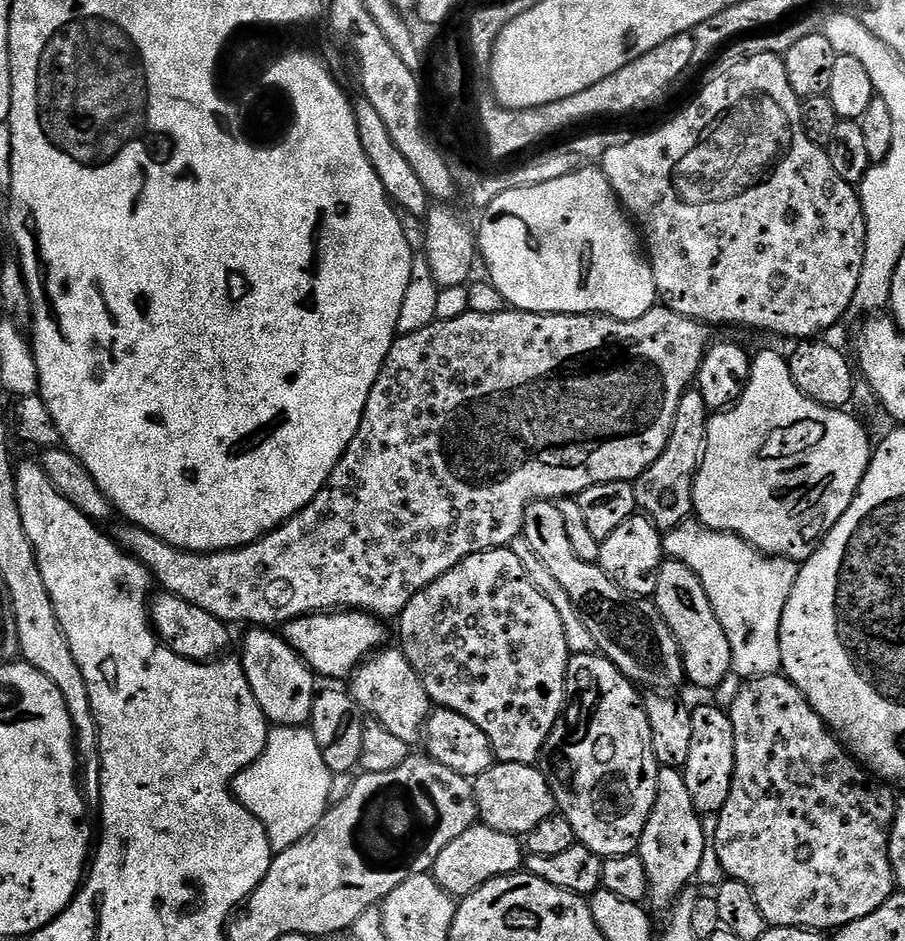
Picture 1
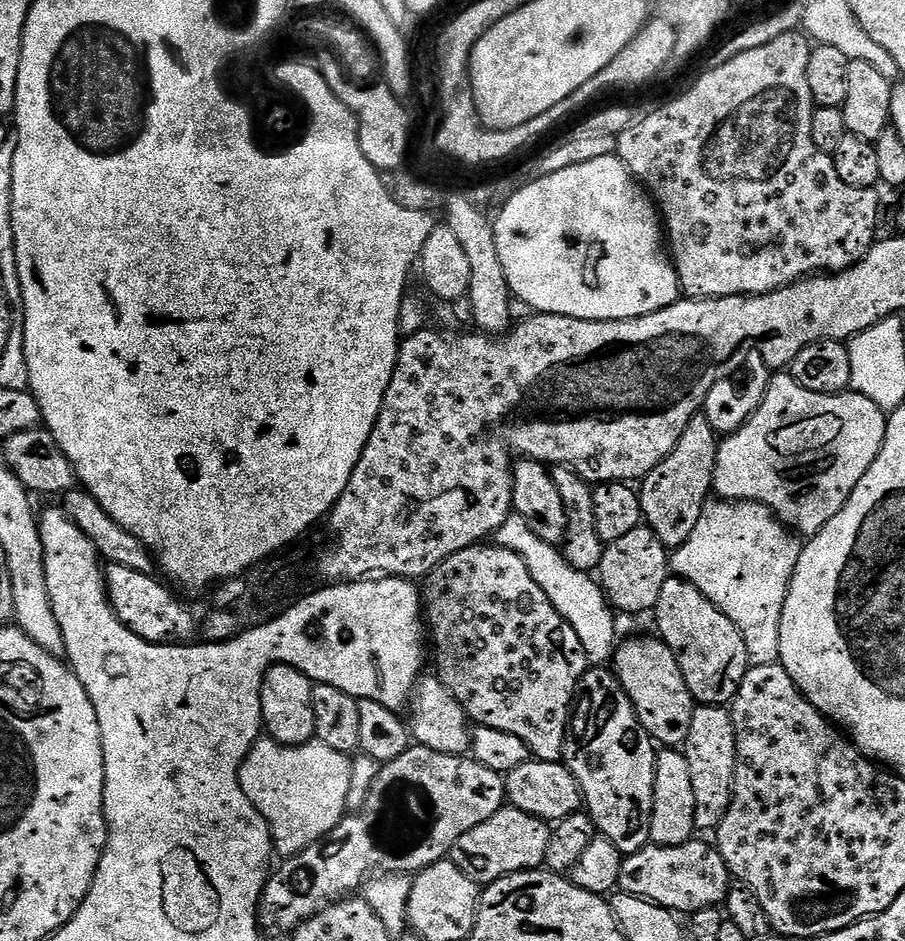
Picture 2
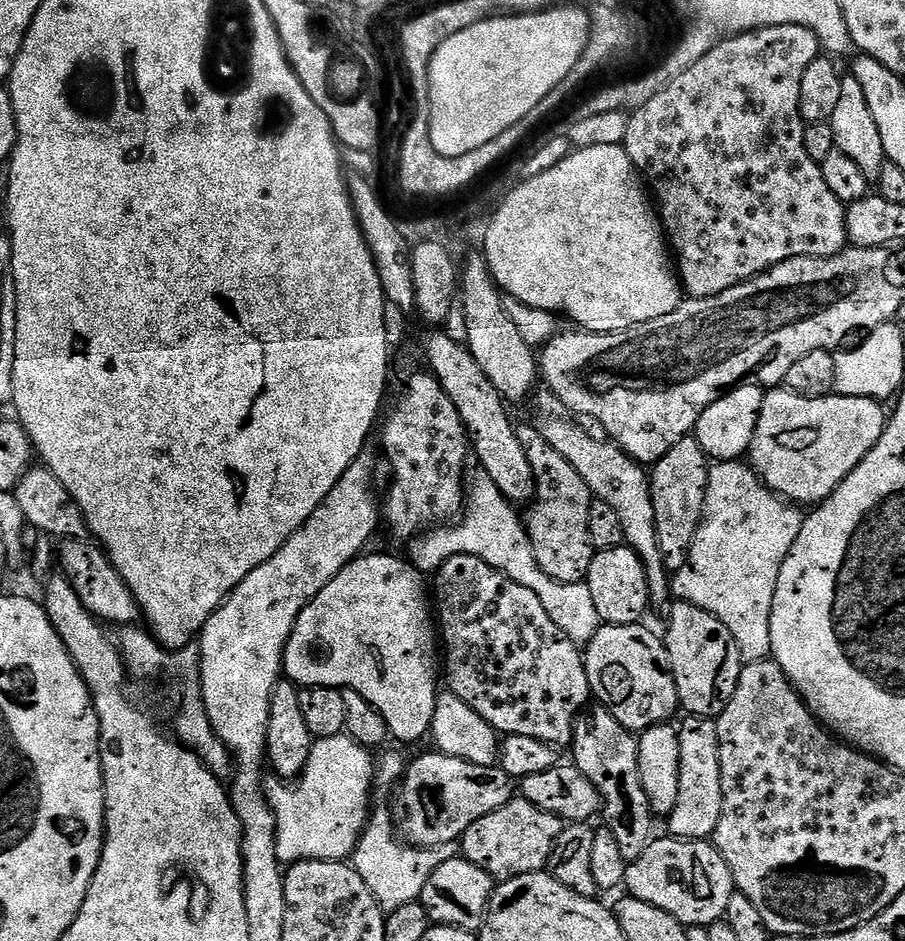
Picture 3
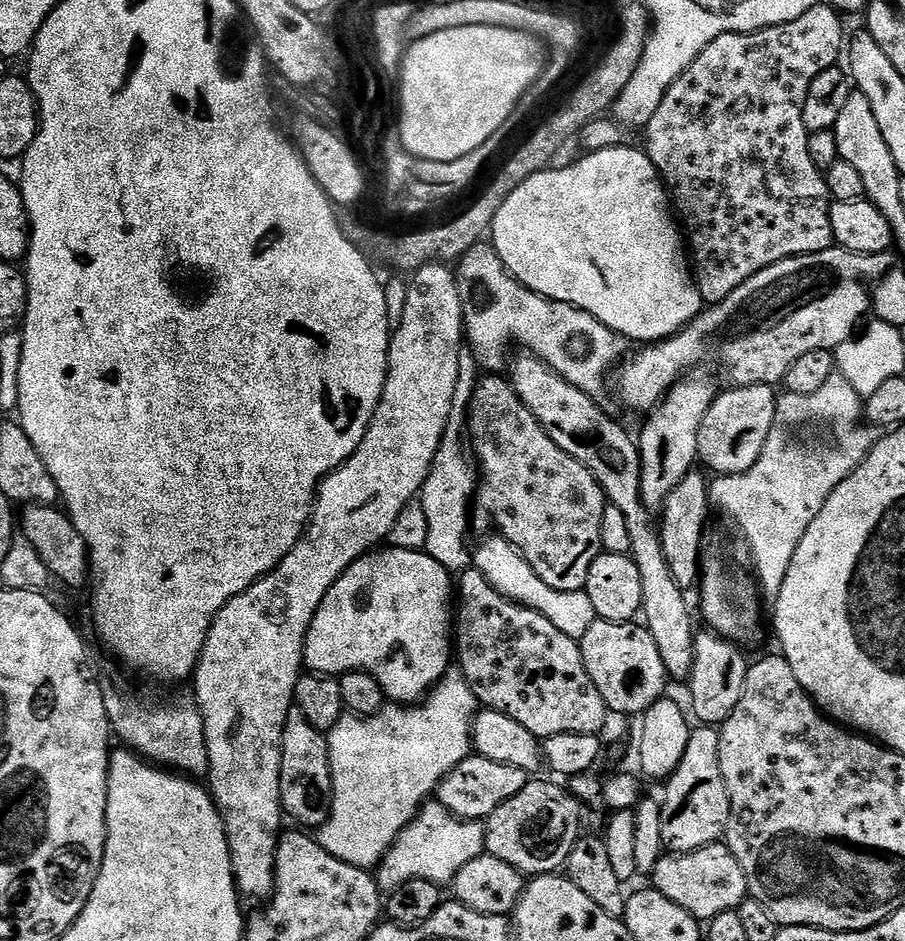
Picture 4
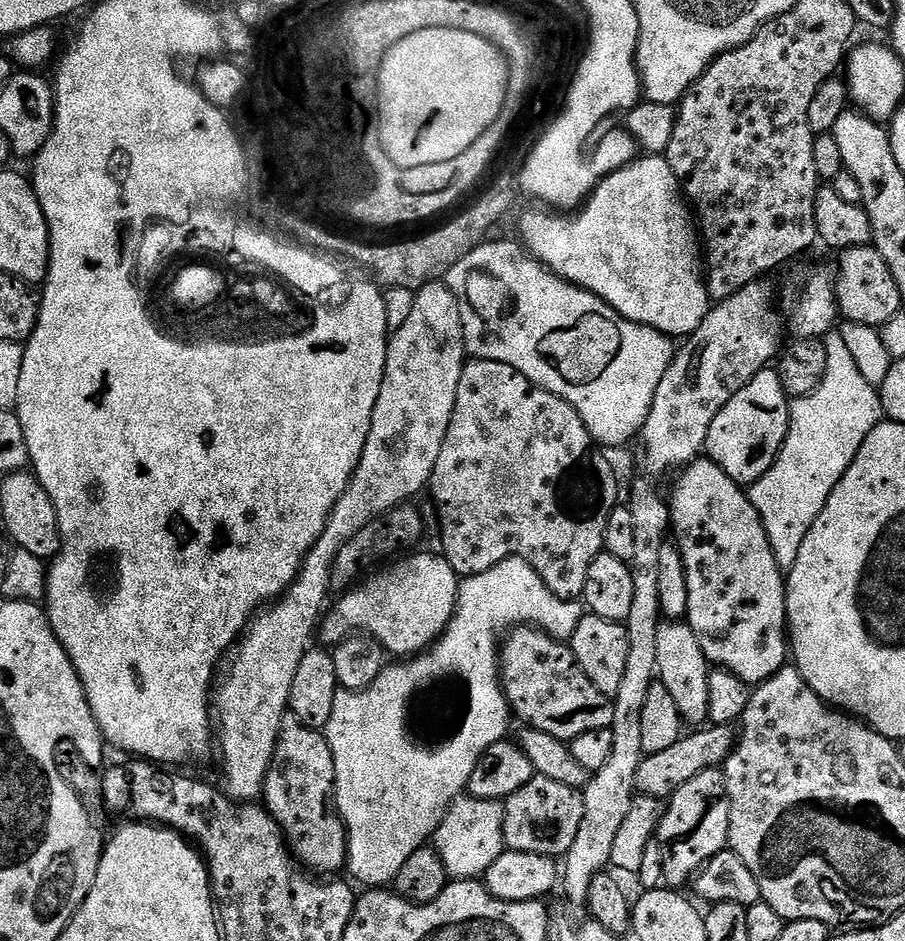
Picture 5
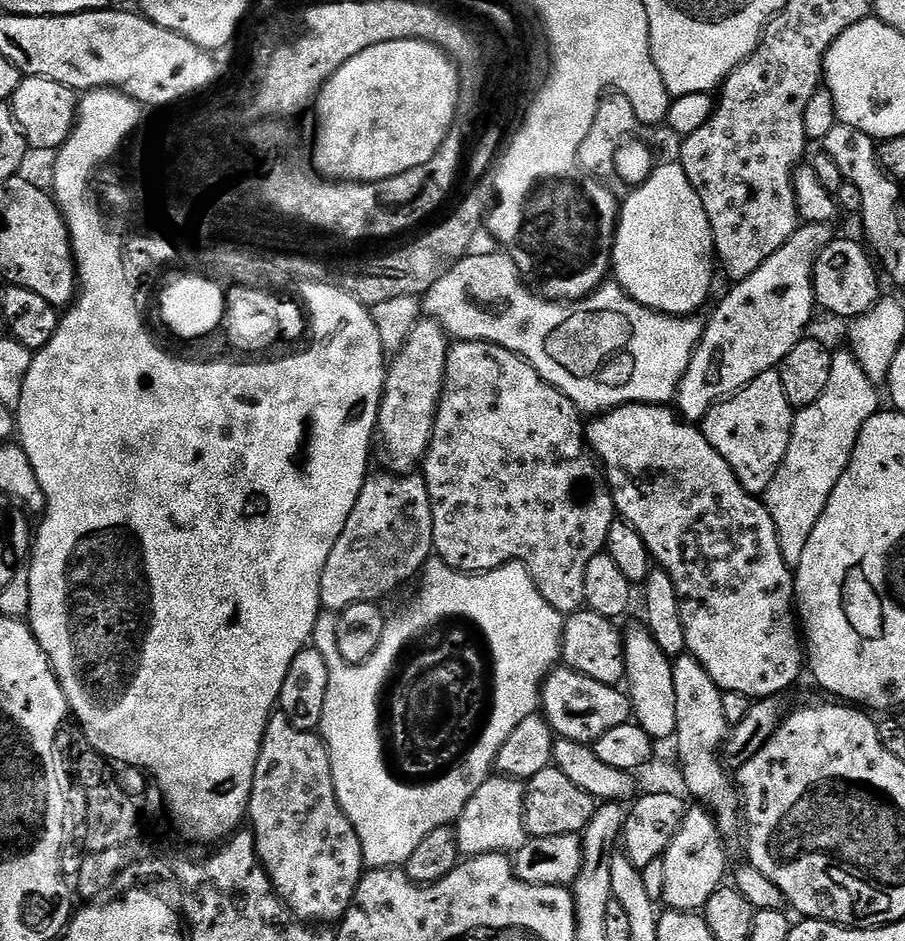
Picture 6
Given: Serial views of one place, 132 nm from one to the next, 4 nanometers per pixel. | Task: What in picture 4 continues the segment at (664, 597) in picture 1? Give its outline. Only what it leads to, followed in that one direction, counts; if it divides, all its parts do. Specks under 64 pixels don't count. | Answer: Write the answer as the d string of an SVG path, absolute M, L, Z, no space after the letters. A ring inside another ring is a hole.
M711 630L696 632L694 642L694 666L692 675L686 681L688 692L692 695L691 715L697 716L699 723L704 726L719 726L738 706L738 698L742 698L742 686L746 682L749 661L733 641L717 636ZM740 651L740 652L739 652Z

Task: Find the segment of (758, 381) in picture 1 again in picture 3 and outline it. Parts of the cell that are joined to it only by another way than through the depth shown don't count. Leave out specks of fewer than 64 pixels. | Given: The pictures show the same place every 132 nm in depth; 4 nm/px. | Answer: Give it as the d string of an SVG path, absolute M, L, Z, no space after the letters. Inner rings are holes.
M772 390L765 395L750 449L750 463L773 492L797 505L819 506L874 450L886 427L885 405L861 396L800 396L791 390Z

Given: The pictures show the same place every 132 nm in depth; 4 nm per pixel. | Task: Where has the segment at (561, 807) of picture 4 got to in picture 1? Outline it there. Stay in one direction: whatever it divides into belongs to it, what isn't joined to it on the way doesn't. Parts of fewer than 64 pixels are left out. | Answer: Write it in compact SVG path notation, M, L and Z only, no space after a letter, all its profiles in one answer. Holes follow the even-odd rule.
M477 822L458 834L458 838L454 838L454 842L450 842L450 846L438 854L430 875L438 882L438 886L442 886L442 890L454 898L463 898L494 878L511 876L513 872L521 871L525 860L526 848L521 837Z

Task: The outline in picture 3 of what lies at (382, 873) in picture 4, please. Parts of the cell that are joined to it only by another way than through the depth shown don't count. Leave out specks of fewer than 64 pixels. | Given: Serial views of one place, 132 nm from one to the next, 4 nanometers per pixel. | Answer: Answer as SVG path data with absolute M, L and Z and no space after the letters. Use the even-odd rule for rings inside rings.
M373 807L368 824L364 827L364 833L360 835L360 841L350 860L358 874L362 874L366 886L370 886L370 892L374 894L380 907L385 913L390 913L398 910L398 906L417 903L426 882L430 882L430 874L434 874L434 870L442 866L442 862L457 859L457 856L458 848L455 843L440 844L436 848L418 848L411 842L405 842L398 835L394 816L392 820L386 809Z

